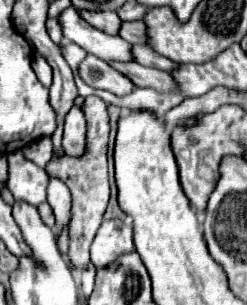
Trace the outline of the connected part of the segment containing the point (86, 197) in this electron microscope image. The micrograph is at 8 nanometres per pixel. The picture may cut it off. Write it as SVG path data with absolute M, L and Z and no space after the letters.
M88 96L82 106L86 120L88 120L88 132L86 132L86 150L84 156L72 158L64 153L62 156L53 156L46 165L48 176L60 176L60 180L66 180L66 186L72 192L72 220L70 220L70 248L68 248L68 260L78 268L84 270L90 262L90 244L94 240L96 230L102 224L104 210L108 206L110 198L110 184L108 184L108 164L106 164L106 150L108 150L108 112L106 104L98 96Z

